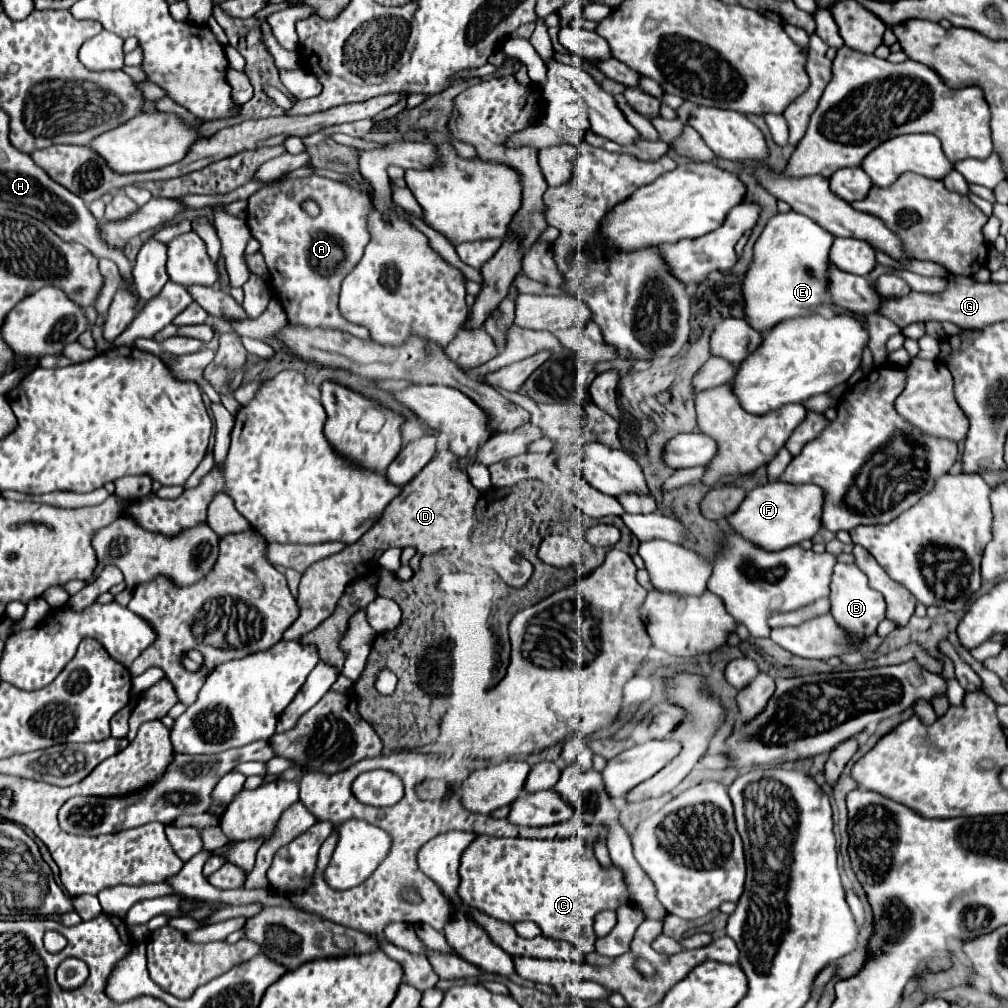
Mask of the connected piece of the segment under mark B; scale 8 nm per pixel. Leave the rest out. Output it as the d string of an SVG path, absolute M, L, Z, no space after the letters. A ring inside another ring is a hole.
M835 564L829 602L831 614L837 620L837 624L845 628L845 632L857 632L857 636L869 636L869 632L875 632L879 622L885 618L885 600L879 592L867 586L865 574L855 564Z

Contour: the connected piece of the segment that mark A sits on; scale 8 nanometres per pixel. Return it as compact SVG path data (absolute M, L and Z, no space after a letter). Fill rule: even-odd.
M319 176L283 178L249 196L247 224L253 238L261 242L261 254L271 272L271 288L291 324L337 328L359 338L369 338L369 330L345 320L337 306L343 278L355 268L369 244L367 214L367 196L339 180ZM305 200L317 202L319 216L309 216L303 210Z

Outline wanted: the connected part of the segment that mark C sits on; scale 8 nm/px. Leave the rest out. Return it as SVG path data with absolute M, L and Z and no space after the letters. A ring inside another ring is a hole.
M477 836L477 840L463 852L459 876L461 876L459 896L467 906L507 924L531 920L541 928L545 938L567 940L583 954L595 950L597 936L593 932L593 918L603 910L617 910L619 906L631 902L621 868L615 864L607 868L601 866L593 854L593 848L585 844L583 836L573 836L563 840Z

